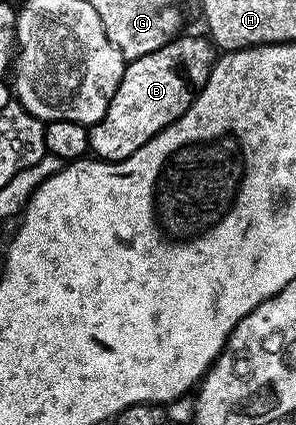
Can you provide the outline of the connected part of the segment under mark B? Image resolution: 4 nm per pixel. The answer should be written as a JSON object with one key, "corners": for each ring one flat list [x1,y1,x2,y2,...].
{"corners":[[178,35,159,47,159,51,126,64,123,79,103,119,89,129,90,150,100,160,127,159,127,155,139,151,159,130,166,129,189,110,197,90,202,89,211,75,215,46,208,36,185,36]]}

